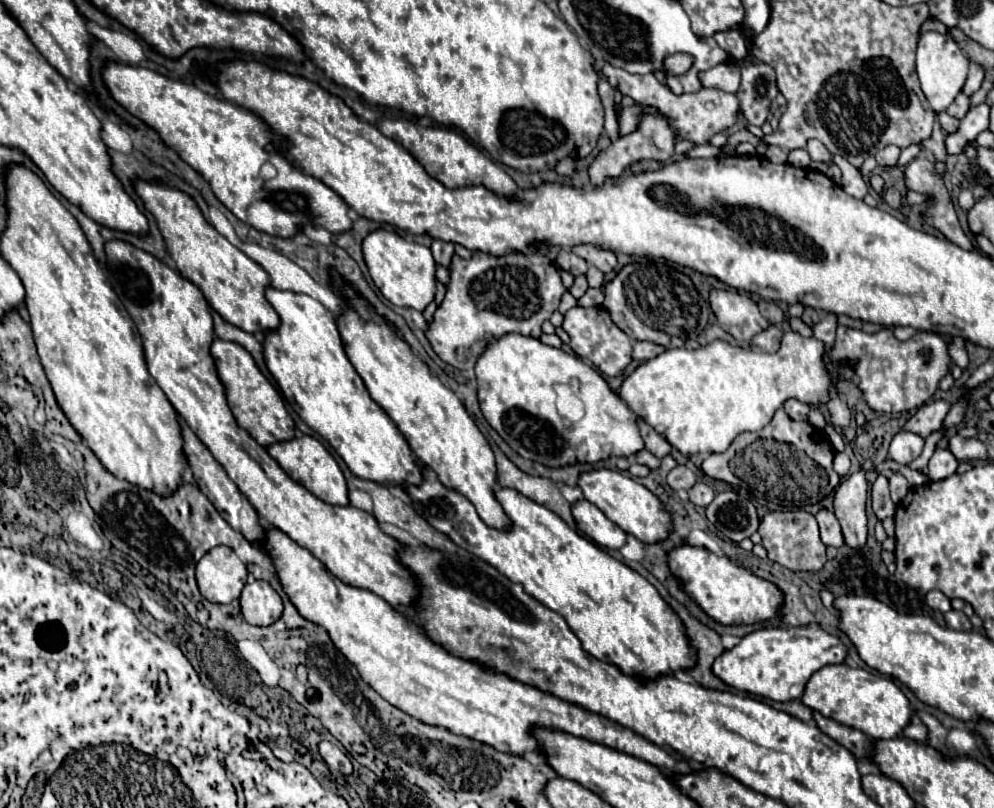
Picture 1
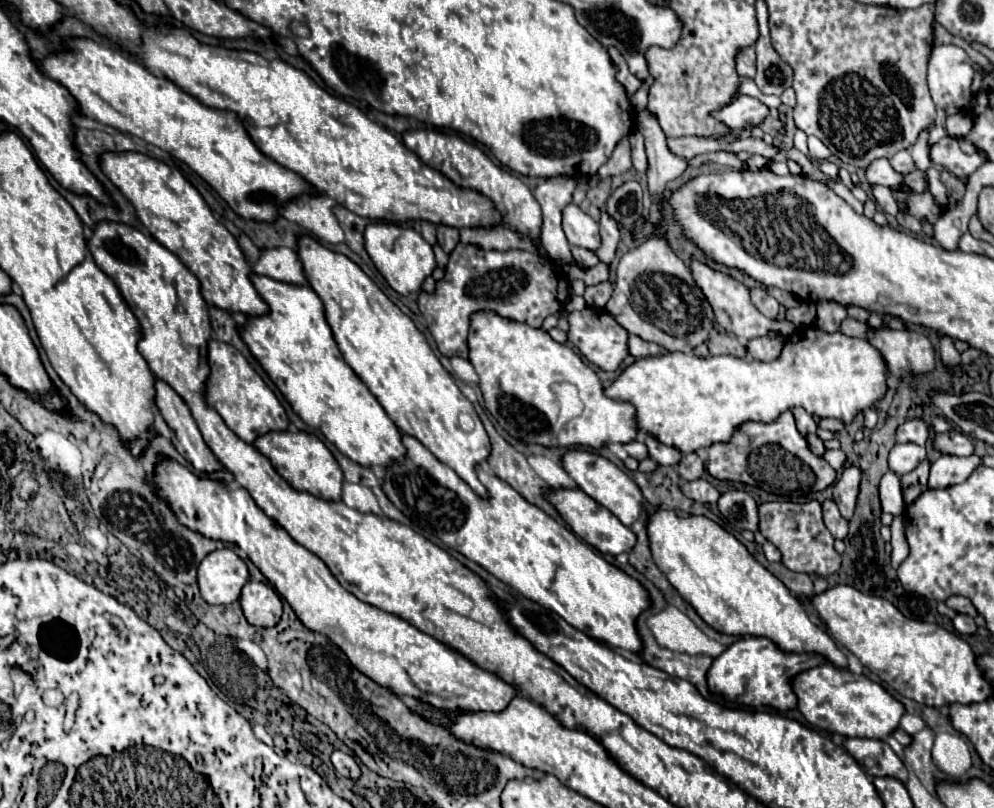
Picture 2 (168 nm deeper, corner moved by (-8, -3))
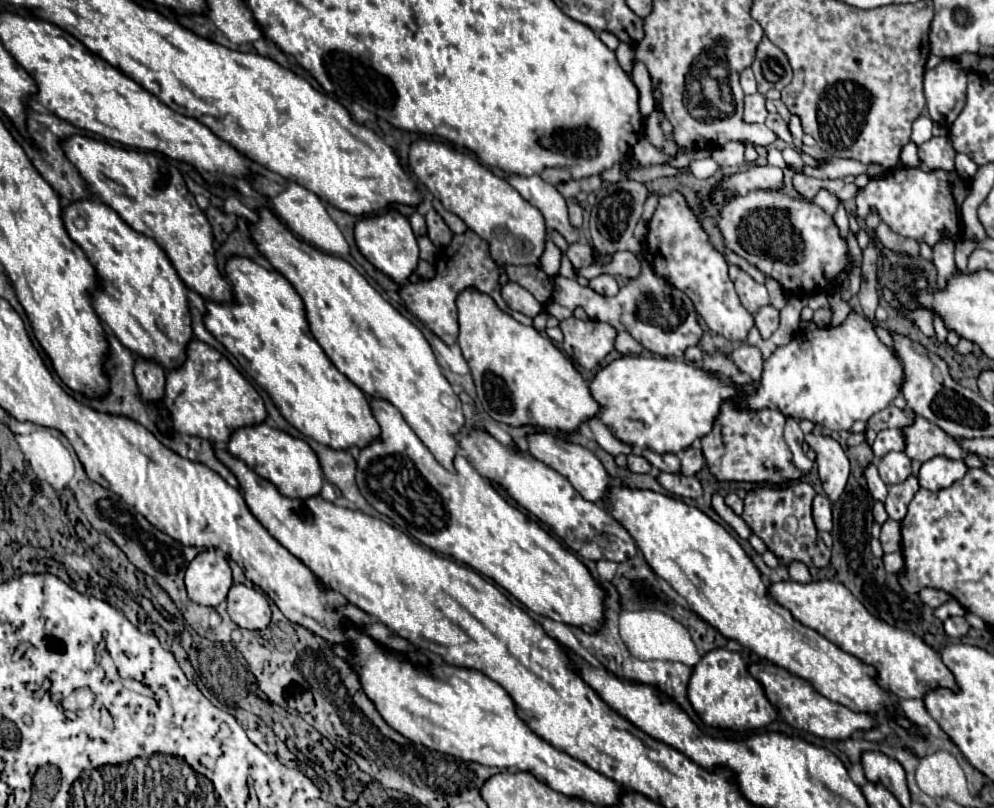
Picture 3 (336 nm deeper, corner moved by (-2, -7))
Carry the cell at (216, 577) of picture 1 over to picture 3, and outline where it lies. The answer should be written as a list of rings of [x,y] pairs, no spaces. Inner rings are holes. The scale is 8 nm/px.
[[[210,548],[202,550],[188,564],[184,582],[188,598],[192,602],[204,606],[218,606],[226,600],[226,594],[232,586],[232,572],[226,558]]]

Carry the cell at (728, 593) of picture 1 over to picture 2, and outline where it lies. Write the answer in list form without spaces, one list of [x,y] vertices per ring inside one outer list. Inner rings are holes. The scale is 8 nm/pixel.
[[[658,510],[650,516],[648,540],[664,576],[714,630],[732,636],[764,636],[786,652],[818,652],[834,666],[846,668],[844,652],[814,624],[806,606],[712,520],[704,516],[678,518],[674,512]]]

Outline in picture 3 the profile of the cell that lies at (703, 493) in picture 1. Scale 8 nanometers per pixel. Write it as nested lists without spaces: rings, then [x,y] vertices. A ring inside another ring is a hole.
[[[660,472],[658,474],[658,482],[670,492],[670,494],[676,494],[676,496],[682,496],[682,498],[700,498],[702,496],[702,486],[700,482],[696,480],[696,476],[684,476],[684,474],[666,474],[666,472]]]

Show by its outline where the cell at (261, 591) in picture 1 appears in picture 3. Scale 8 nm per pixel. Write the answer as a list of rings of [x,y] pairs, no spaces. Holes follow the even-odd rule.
[[[234,584],[228,592],[228,614],[240,626],[248,630],[264,630],[270,622],[270,604],[266,596],[244,584]]]

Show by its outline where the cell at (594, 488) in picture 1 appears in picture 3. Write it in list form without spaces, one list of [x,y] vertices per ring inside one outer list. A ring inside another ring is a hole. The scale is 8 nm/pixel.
[[[536,432],[536,434],[528,434],[528,450],[530,454],[534,454],[534,458],[538,458],[540,462],[546,462],[546,466],[558,470],[586,500],[590,502],[602,502],[606,496],[606,490],[610,488],[608,484],[608,474],[602,466],[602,462],[584,446],[568,442],[564,438],[552,436],[550,432]]]

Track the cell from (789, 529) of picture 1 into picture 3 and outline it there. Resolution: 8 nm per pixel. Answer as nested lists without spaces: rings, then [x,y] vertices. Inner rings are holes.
[[[796,480],[786,488],[756,488],[746,492],[744,496],[744,512],[742,520],[752,528],[756,536],[764,540],[770,552],[774,552],[780,558],[782,566],[788,566],[792,560],[804,562],[808,568],[824,568],[830,562],[830,550],[822,542],[822,538],[816,532],[814,520],[812,520],[812,498],[814,488],[808,482]],[[788,518],[794,518],[798,522],[796,530],[790,530]]]

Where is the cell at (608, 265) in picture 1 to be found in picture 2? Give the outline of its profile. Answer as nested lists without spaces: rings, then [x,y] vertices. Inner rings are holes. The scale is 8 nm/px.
[[[568,204],[564,208],[562,228],[572,246],[580,246],[586,250],[596,252],[600,248],[600,230],[598,222],[592,220],[586,212],[582,212],[578,206]]]

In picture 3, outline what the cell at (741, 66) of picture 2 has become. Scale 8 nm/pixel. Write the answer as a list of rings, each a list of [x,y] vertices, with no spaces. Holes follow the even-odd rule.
[[[746,68],[740,74],[740,84],[744,88],[744,94],[756,94],[756,80],[754,80],[754,74],[752,74],[750,68]]]

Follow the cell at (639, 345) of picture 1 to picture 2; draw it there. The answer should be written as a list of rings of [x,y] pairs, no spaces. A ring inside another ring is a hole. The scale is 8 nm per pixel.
[[[630,336],[628,346],[630,346],[630,354],[634,358],[648,358],[648,356],[658,356],[660,354],[660,346],[658,344],[644,342],[642,338],[636,338],[636,336]]]

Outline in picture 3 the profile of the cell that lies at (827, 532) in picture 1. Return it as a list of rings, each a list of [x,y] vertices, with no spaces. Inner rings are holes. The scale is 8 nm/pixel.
[[[820,494],[814,496],[812,518],[814,518],[814,524],[816,524],[818,530],[826,530],[826,532],[832,530],[832,512],[830,512],[830,508],[832,508],[830,498],[820,496]]]

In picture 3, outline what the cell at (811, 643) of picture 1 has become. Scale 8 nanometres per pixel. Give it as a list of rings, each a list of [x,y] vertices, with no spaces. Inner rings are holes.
[[[718,648],[704,654],[692,668],[692,676],[688,682],[688,700],[706,726],[744,732],[764,728],[778,716],[774,706],[768,702],[762,684],[748,672],[748,666],[754,660],[756,658],[748,652]]]

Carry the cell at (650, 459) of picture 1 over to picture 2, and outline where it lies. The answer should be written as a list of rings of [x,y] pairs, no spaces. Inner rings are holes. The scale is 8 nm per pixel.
[[[630,442],[630,444],[624,444],[624,448],[626,448],[626,452],[628,452],[632,458],[636,458],[636,460],[648,458],[648,448],[646,448],[642,442]]]

